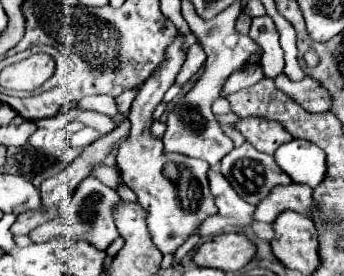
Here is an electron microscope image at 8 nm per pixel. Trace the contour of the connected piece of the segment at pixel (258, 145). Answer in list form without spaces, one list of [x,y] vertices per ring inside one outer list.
[[[248,116],[248,118],[240,118],[238,122],[234,122],[234,128],[242,132],[242,136],[260,152],[266,154],[274,154],[274,150],[288,142],[292,136],[290,132],[280,124],[280,122],[270,122],[266,118],[258,118],[258,116]]]

